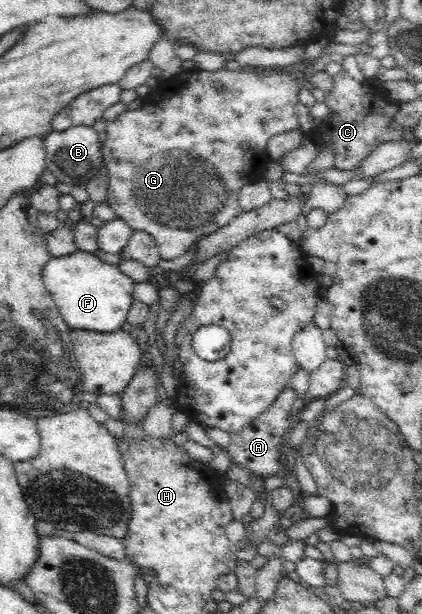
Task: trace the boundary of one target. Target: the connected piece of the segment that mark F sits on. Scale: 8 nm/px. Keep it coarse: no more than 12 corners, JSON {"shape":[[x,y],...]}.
{"shape":[[77,250],[41,276],[73,330],[118,331],[135,281]]}

